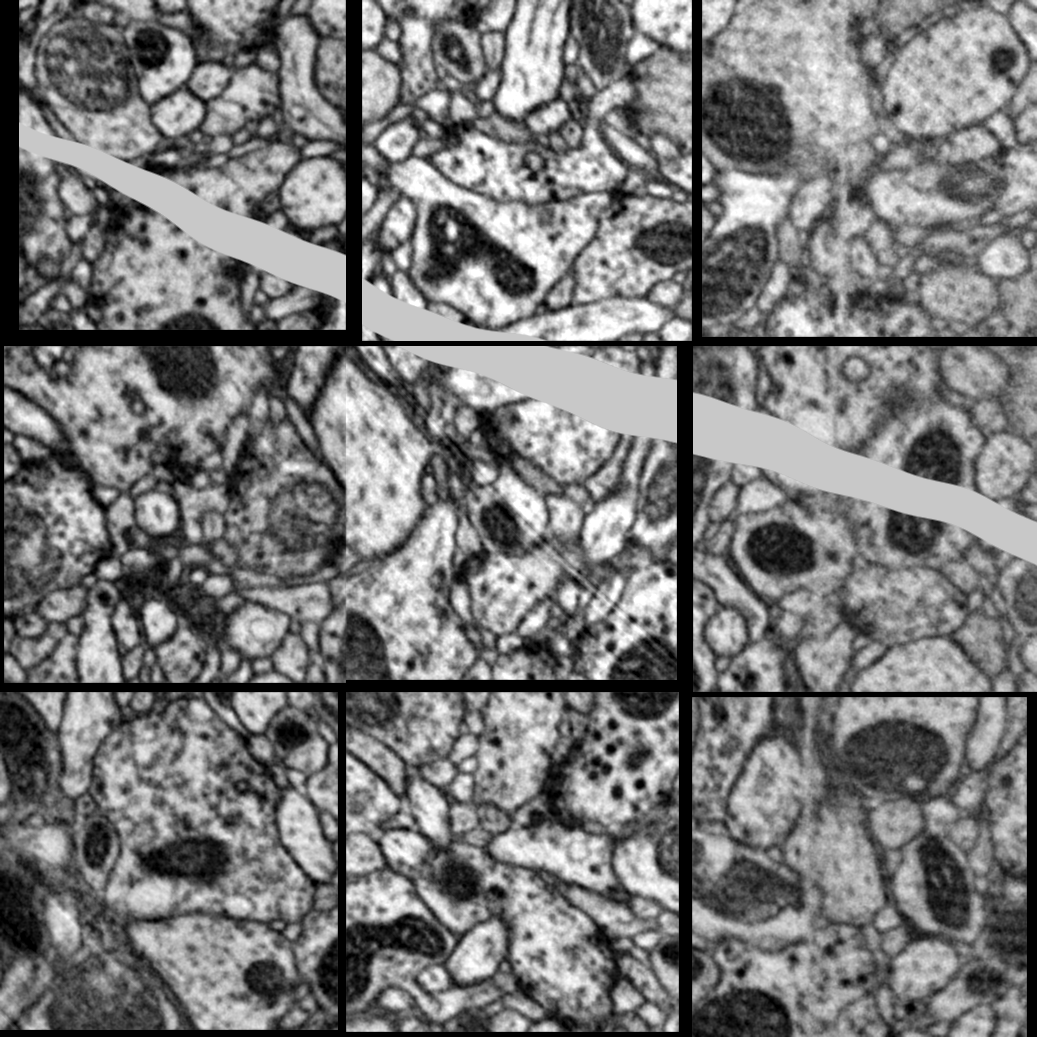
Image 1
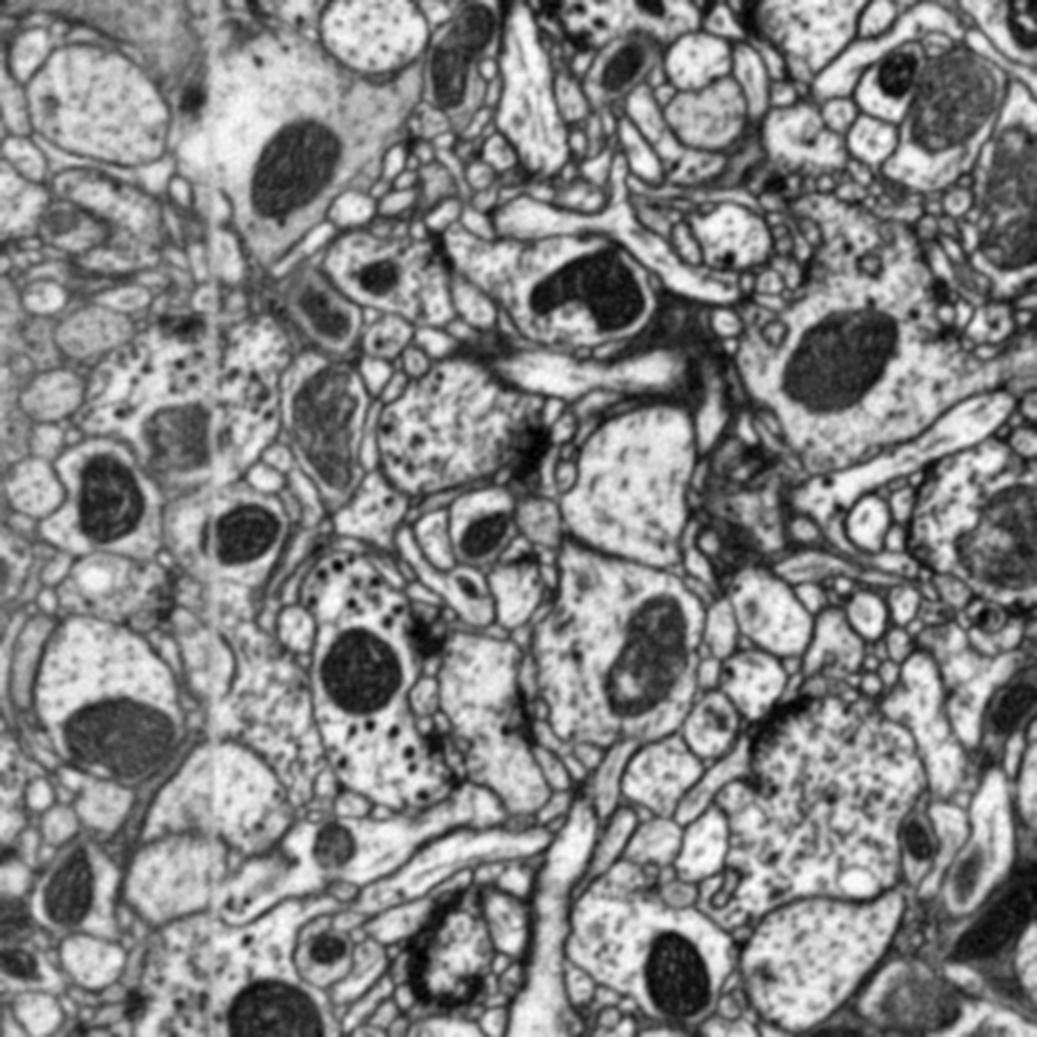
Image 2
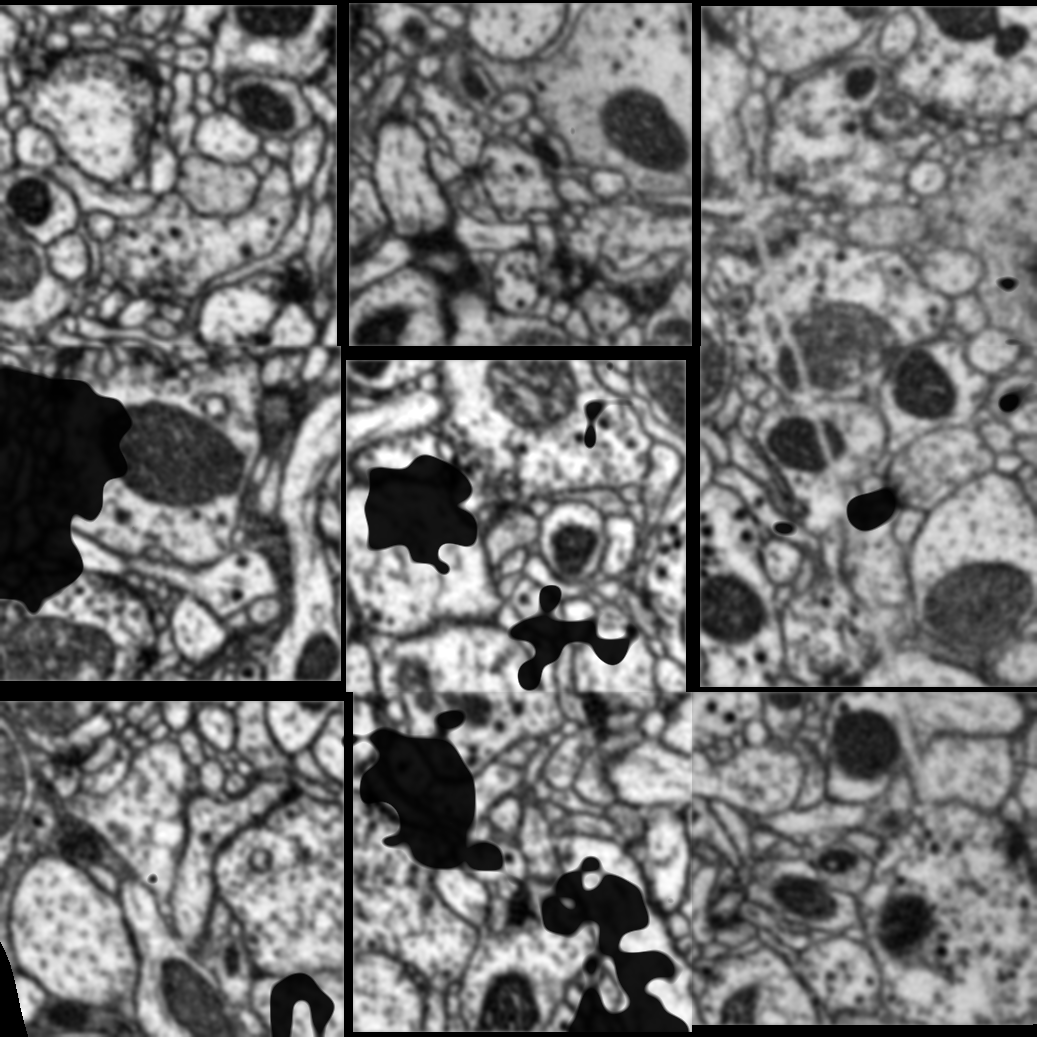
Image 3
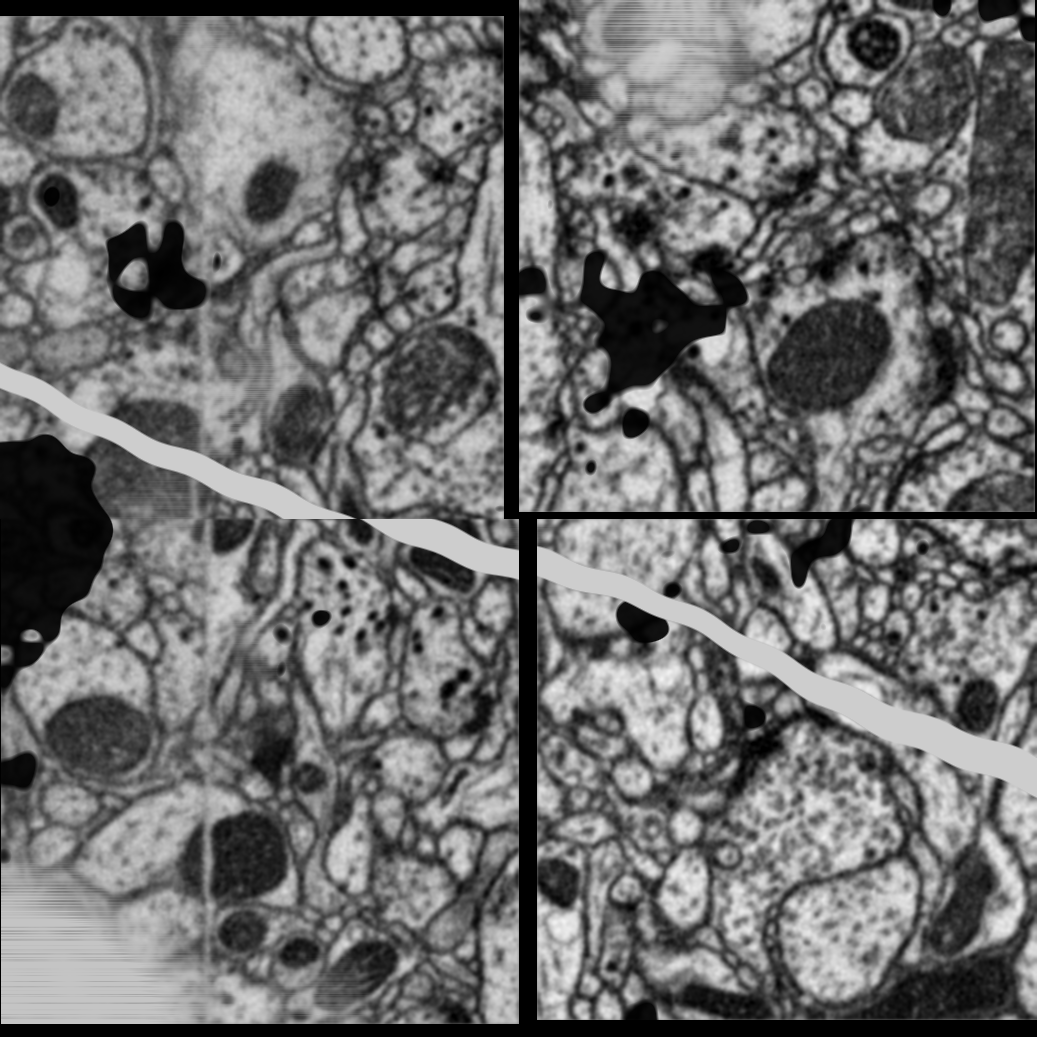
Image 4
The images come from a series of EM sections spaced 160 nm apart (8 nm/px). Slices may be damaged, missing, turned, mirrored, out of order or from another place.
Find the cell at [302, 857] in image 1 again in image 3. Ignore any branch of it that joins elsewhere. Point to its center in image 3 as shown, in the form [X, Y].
[469, 897]

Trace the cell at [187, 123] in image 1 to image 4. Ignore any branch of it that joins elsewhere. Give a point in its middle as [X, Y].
[852, 107]

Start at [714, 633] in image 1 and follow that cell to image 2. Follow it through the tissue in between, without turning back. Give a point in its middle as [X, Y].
[295, 628]

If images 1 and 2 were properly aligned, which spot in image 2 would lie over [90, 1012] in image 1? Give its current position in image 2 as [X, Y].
[930, 997]

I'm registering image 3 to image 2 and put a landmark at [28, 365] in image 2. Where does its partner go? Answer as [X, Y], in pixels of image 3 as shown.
[952, 235]

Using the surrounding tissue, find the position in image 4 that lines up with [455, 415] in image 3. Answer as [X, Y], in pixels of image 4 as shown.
[543, 364]

